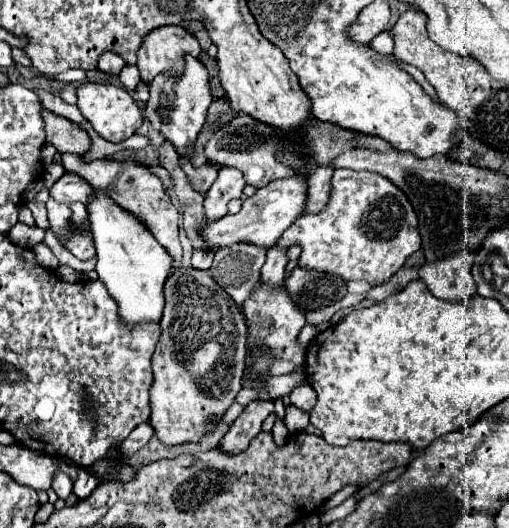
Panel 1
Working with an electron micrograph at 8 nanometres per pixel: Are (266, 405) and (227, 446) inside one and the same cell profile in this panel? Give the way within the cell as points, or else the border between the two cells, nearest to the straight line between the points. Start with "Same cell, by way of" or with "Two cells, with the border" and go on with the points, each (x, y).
Same cell, by way of (238, 423)

